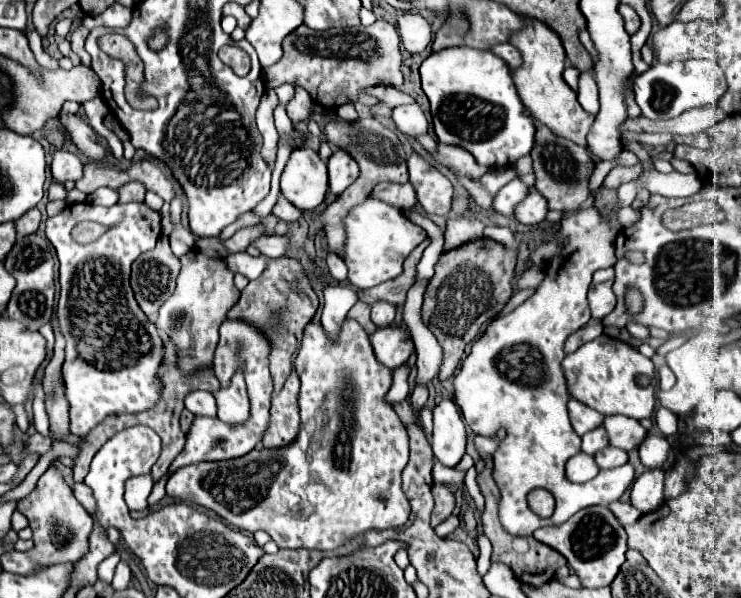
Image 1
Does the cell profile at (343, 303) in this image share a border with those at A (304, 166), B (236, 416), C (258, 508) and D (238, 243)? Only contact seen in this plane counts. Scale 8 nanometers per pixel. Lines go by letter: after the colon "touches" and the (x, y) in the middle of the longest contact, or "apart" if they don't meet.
A: apart
B: apart
C: touches (337, 333)
D: apart

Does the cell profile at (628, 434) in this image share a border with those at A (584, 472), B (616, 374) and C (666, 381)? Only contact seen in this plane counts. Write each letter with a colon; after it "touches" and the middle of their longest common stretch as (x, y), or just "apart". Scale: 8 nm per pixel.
A: apart
B: touches (622, 415)
C: apart

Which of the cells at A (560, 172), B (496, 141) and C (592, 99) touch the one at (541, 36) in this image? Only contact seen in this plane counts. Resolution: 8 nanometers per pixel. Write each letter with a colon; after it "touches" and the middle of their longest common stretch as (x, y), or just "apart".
A: touches (558, 135)
B: touches (518, 95)
C: touches (582, 106)

